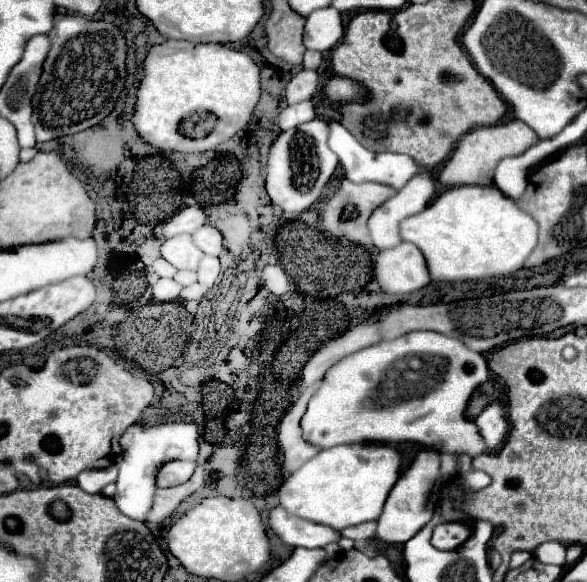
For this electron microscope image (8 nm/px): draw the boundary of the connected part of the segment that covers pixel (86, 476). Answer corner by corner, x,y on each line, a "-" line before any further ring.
111,465
107,469
85,469
77,477
77,485
87,493
101,493
101,489
109,483
115,483
119,475
117,465

